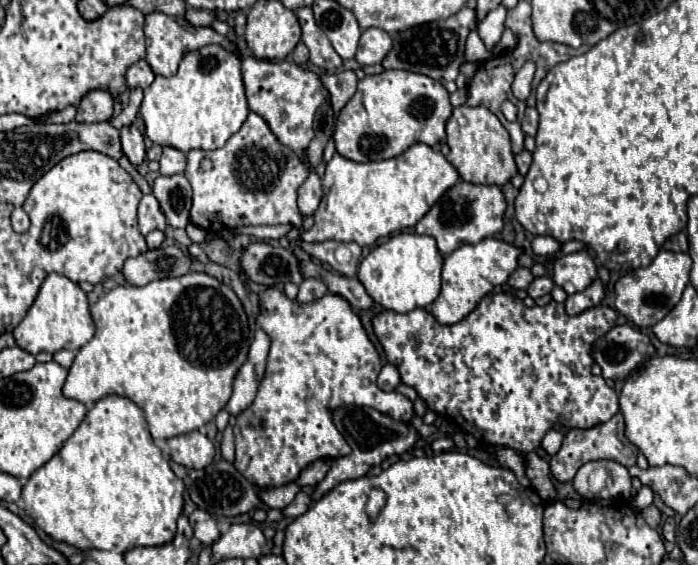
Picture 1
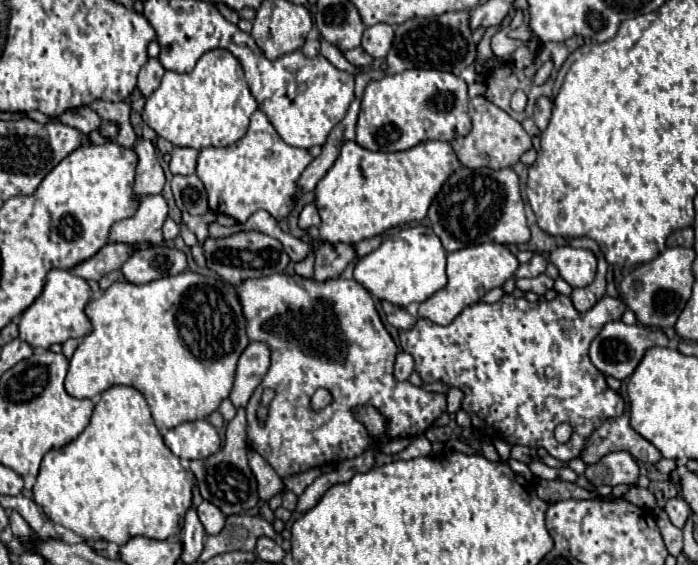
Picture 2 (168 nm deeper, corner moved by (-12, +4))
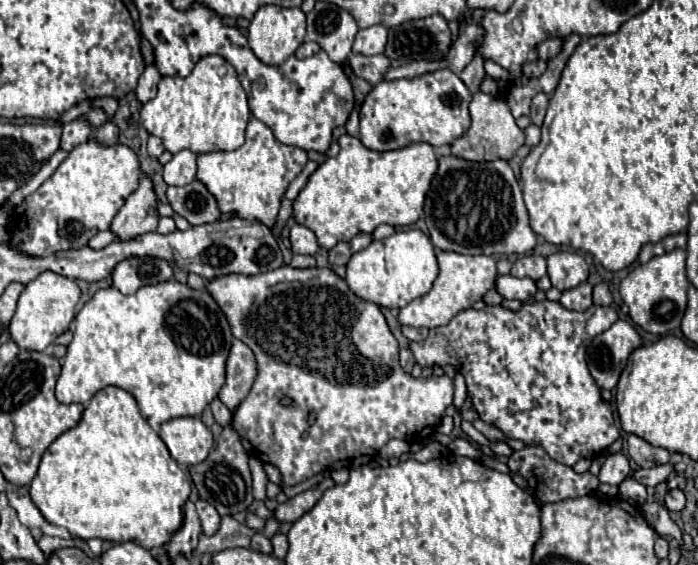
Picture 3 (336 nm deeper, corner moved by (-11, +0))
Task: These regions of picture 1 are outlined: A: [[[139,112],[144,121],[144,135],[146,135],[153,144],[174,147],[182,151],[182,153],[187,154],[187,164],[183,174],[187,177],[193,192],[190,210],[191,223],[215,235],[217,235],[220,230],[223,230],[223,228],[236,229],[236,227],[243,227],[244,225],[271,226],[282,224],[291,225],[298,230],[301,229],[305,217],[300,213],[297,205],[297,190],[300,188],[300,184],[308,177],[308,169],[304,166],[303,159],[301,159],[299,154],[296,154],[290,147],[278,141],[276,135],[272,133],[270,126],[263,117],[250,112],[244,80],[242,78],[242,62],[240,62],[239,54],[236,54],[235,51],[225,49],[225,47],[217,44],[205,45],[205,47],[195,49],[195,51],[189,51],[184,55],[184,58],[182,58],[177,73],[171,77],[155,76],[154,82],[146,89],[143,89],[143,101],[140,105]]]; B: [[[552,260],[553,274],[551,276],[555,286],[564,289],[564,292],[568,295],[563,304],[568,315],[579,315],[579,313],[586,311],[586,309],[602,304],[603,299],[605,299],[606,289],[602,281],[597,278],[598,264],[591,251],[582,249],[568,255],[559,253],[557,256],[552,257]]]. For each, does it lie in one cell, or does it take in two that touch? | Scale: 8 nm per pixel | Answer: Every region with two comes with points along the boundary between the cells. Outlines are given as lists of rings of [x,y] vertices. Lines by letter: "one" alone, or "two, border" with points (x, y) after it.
A: two, border (251, 112), (239, 128), (221, 146), (212, 149), (193, 148), (187, 154)
B: two, border (597, 278), (583, 290), (568, 295)

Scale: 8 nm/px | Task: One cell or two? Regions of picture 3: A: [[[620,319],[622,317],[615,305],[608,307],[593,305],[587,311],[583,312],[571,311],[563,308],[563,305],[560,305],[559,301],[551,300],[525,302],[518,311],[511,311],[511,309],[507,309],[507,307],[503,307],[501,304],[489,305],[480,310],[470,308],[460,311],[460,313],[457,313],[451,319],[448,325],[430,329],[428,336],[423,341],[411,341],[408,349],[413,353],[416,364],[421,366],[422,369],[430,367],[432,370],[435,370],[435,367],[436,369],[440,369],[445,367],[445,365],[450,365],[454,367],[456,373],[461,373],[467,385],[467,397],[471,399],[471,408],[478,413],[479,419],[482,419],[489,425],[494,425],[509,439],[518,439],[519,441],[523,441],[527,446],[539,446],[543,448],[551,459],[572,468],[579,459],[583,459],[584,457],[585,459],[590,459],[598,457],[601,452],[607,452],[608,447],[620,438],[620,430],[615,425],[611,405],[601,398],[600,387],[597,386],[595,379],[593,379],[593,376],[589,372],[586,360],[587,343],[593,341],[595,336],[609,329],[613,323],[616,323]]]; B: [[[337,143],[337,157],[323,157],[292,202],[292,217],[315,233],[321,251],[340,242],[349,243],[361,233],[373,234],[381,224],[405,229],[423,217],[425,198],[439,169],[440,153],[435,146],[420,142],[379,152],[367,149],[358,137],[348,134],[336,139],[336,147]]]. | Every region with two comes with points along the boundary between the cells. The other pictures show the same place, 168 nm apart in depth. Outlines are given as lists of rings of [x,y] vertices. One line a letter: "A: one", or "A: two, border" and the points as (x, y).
A: one
B: one

